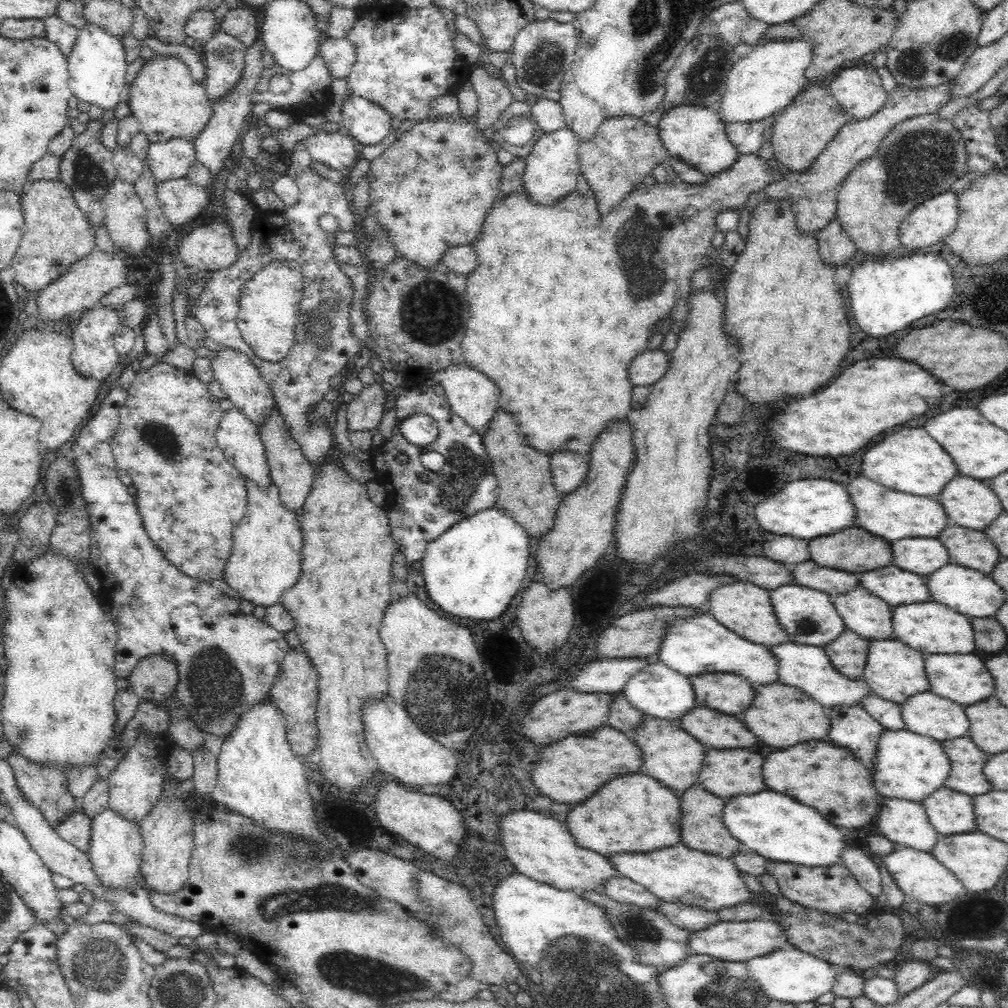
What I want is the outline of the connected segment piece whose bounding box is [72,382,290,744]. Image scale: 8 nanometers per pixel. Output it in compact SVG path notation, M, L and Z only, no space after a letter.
M117 382L116 386L108 392L106 399L100 402L98 412L96 412L96 414L88 420L87 424L80 429L80 434L78 434L78 438L76 438L76 442L73 444L72 449L76 467L78 467L78 475L80 475L81 496L83 496L86 501L91 524L90 556L88 563L93 568L97 579L101 582L102 591L100 594L107 606L108 615L117 628L115 675L117 678L127 679L133 671L133 668L144 656L150 656L150 654L163 651L163 654L175 660L179 666L179 683L175 698L180 701L183 712L191 716L191 719L195 720L196 726L203 732L206 732L206 734L213 734L214 740L216 740L218 744L232 732L232 728L236 726L236 720L240 718L240 714L246 710L248 704L258 702L258 700L262 700L262 698L267 698L269 696L274 680L276 680L276 674L278 674L278 670L280 670L280 664L282 664L290 646L286 643L286 639L284 639L283 636L284 634L278 632L278 630L270 626L266 621L257 620L253 615L248 616L240 613L238 598L225 588L219 585L209 585L208 583L200 582L183 575L179 568L176 568L170 561L162 556L160 549L150 540L145 526L143 525L142 517L138 512L135 497L132 497L128 491L126 491L127 487L120 482L116 474L117 467L115 466L115 458L111 451L111 442L119 425L121 409L128 400L128 394L130 394L130 392L122 390L121 384Z

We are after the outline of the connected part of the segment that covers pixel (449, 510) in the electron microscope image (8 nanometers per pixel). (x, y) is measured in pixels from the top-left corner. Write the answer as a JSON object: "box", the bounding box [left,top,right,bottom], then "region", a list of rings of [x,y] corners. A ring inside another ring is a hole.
{"box":[375,383,499,566],"region":[[[431,383],[412,387],[410,390],[406,388],[405,394],[397,397],[395,416],[396,425],[393,427],[392,438],[376,447],[375,462],[380,467],[377,481],[386,486],[388,494],[385,508],[389,518],[390,535],[406,558],[405,566],[410,566],[425,555],[428,543],[436,540],[458,520],[497,506],[499,484],[493,474],[483,436],[451,409],[445,395],[436,394]],[[422,413],[436,420],[438,436],[426,446],[414,446],[402,436],[399,424],[405,418]],[[428,450],[434,450],[444,456],[442,470],[432,473],[422,466],[420,454]],[[398,454],[406,454],[408,462],[396,462]],[[420,474],[424,474],[428,480],[418,480]]]}

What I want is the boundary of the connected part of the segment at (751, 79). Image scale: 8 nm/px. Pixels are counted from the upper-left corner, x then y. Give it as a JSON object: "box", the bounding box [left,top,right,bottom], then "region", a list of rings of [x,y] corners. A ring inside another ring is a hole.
{"box":[718,36,814,122],"region":[[[798,36],[792,40],[760,39],[753,45],[751,52],[736,61],[726,77],[726,88],[718,105],[718,115],[723,122],[760,122],[770,114],[779,114],[809,83],[805,70],[814,58],[813,40],[807,36]]]}

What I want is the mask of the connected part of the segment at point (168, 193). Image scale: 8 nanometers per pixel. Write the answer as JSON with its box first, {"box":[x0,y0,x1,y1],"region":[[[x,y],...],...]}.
{"box":[156,177,209,227],"region":[[[186,177],[156,184],[156,199],[162,215],[174,227],[183,227],[198,218],[209,203],[209,193]]]}

